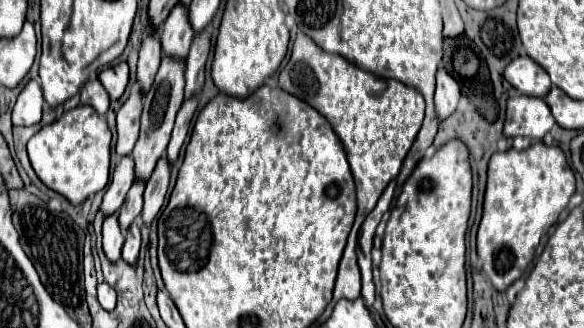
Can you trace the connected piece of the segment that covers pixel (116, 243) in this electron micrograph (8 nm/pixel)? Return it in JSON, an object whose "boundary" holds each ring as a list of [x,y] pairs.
{"boundary":[[[119,213],[111,215],[111,219],[103,221],[103,251],[109,257],[109,261],[117,261],[121,257],[123,247],[123,235],[119,231]]]}

